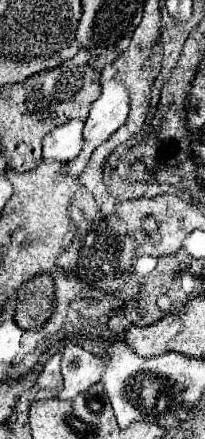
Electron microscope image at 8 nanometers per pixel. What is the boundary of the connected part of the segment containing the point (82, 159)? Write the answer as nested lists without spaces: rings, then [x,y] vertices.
[[[115,78],[103,82],[101,96],[91,104],[89,116],[85,120],[83,150],[75,160],[65,164],[63,174],[77,178],[83,172],[91,152],[125,124],[127,114],[129,114],[129,92],[127,92],[127,88]]]

